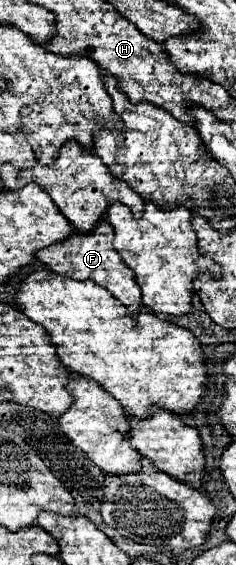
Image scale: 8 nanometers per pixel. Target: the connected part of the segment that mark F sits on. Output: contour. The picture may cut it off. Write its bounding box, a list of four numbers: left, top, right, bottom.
[37,218,141,312]

